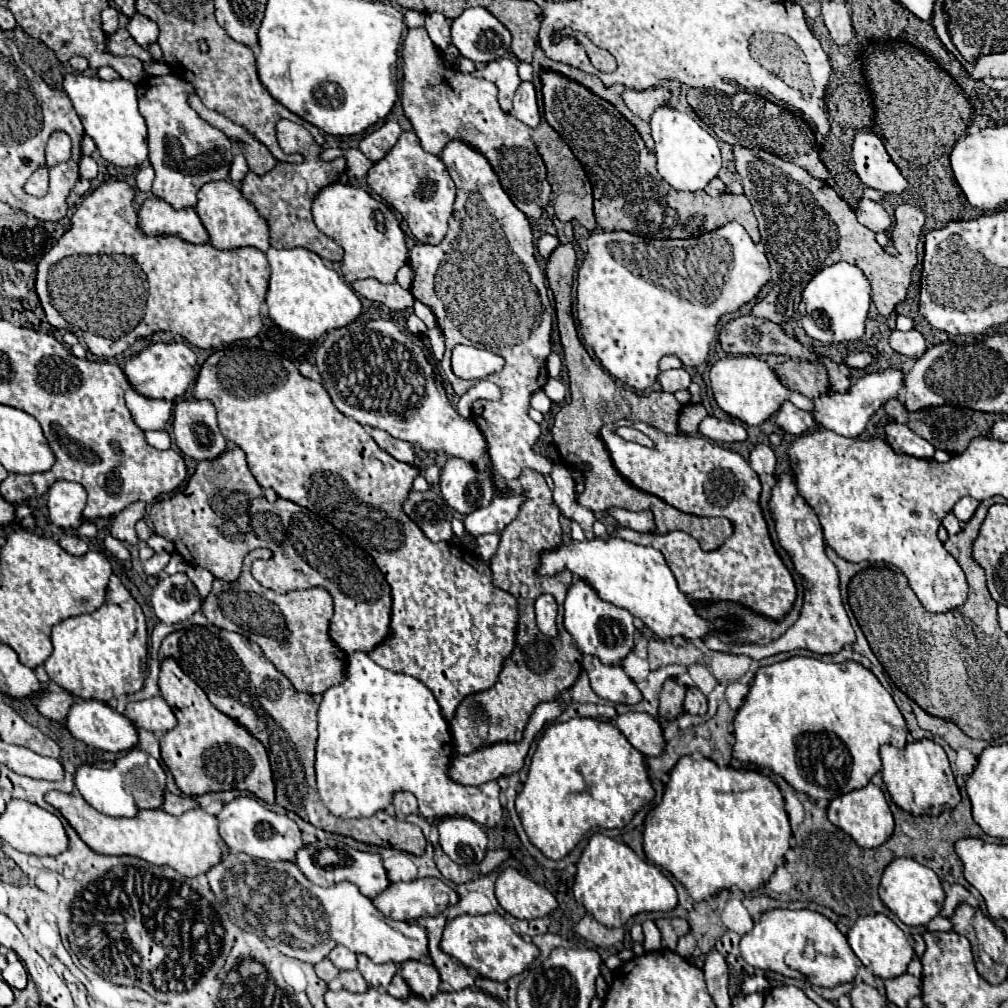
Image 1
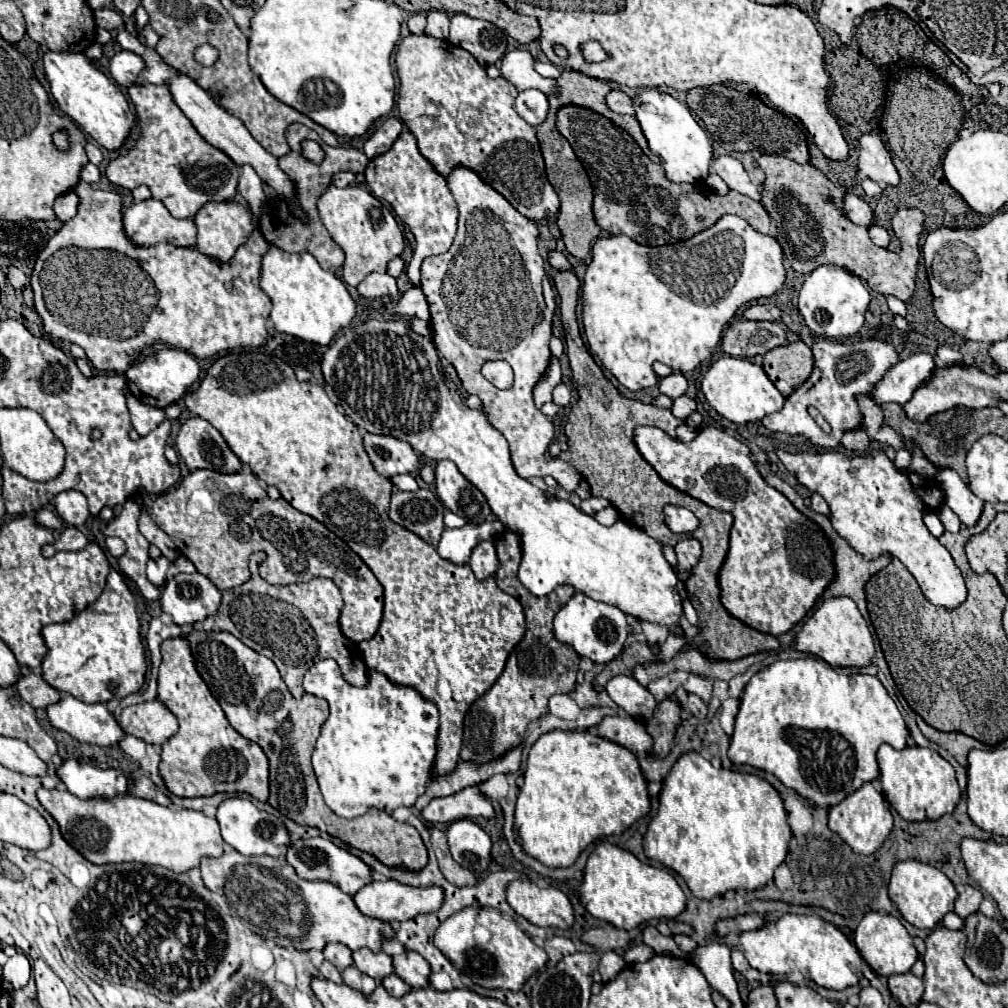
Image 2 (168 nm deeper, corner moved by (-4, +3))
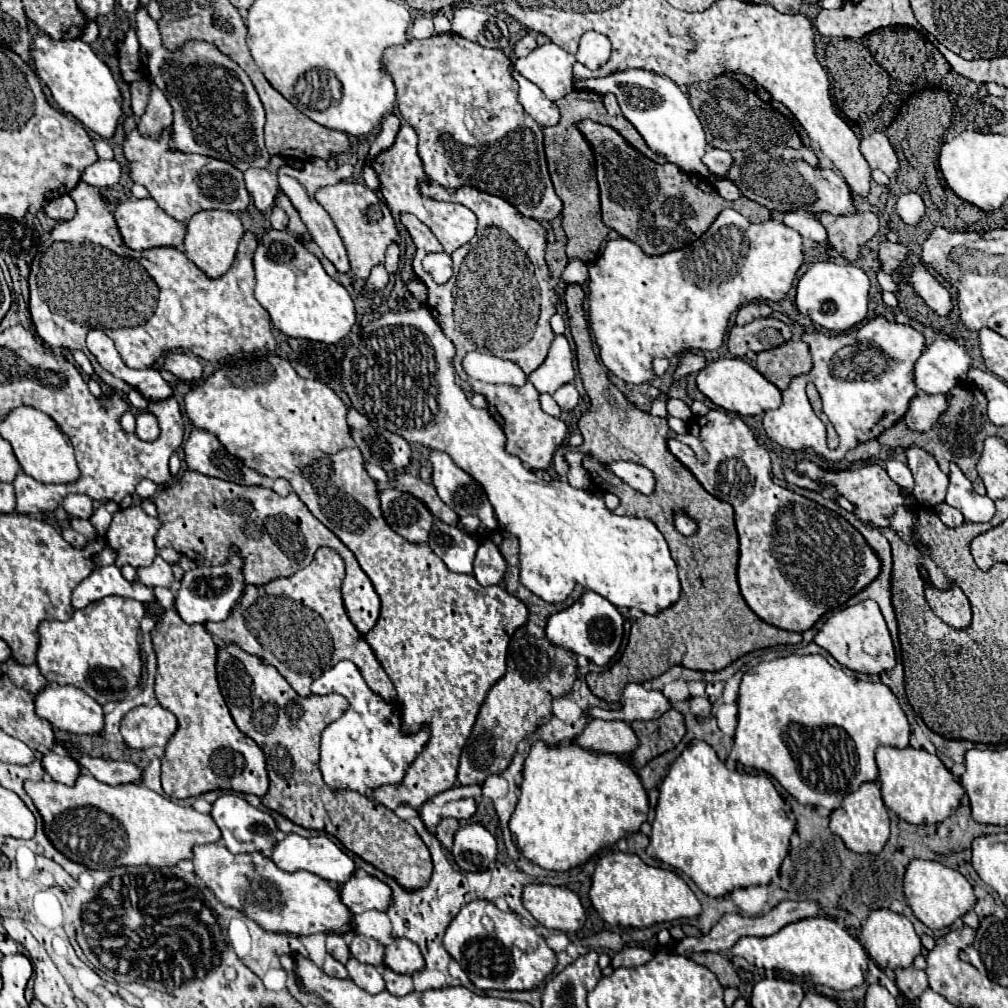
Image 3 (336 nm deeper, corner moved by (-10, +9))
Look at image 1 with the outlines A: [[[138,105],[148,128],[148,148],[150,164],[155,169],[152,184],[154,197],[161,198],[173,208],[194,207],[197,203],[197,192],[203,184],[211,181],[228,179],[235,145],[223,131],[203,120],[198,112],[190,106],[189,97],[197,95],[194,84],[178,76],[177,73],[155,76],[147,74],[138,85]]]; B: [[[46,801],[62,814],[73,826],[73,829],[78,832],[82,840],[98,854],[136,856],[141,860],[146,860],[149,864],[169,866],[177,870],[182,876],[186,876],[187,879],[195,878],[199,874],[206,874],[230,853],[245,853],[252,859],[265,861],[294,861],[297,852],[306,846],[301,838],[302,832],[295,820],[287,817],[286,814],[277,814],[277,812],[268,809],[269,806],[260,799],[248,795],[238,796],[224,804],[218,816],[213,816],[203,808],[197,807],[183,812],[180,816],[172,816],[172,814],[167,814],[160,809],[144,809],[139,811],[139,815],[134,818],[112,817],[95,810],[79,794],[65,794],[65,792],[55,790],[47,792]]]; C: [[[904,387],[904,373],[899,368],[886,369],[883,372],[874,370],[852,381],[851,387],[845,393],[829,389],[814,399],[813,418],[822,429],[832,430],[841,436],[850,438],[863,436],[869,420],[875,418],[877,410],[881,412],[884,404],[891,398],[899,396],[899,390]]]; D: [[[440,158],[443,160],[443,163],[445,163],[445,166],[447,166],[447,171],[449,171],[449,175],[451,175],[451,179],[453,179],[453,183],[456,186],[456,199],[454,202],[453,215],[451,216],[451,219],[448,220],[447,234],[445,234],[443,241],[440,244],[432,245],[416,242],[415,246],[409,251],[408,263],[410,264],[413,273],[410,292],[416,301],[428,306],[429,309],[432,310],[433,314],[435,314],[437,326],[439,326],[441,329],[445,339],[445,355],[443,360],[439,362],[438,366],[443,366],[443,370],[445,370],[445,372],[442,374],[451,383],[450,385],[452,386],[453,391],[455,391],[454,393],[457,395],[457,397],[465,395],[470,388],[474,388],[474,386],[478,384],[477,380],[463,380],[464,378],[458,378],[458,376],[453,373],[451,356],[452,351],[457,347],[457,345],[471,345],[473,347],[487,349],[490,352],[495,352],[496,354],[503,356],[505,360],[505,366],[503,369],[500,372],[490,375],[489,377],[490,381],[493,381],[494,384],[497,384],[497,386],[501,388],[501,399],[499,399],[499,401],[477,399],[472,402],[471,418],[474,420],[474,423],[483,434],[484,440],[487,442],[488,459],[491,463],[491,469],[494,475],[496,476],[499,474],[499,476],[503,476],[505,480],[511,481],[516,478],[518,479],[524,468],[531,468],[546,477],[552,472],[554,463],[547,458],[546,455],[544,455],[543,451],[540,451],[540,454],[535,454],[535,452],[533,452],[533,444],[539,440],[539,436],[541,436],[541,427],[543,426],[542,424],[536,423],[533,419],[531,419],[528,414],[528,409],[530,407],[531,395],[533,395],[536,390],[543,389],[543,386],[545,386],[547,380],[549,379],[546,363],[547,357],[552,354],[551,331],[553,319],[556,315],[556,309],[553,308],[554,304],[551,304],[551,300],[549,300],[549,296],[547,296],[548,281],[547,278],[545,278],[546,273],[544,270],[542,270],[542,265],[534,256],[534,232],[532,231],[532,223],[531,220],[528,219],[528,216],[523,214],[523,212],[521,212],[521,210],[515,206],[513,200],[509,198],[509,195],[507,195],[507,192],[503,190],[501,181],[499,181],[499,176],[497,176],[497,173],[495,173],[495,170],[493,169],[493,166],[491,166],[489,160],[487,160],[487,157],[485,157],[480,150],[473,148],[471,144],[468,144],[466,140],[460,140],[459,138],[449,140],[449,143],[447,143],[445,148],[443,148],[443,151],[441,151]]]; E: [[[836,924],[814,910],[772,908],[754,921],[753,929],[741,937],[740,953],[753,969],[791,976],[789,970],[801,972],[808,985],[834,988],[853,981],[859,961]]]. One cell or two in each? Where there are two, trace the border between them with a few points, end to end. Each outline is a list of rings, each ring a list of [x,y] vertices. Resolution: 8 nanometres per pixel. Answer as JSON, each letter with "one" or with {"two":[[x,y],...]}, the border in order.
{"A":"one","B":{"two":[[217,816],[218,833],[231,852]]},"C":"one","D":"one","E":"one"}

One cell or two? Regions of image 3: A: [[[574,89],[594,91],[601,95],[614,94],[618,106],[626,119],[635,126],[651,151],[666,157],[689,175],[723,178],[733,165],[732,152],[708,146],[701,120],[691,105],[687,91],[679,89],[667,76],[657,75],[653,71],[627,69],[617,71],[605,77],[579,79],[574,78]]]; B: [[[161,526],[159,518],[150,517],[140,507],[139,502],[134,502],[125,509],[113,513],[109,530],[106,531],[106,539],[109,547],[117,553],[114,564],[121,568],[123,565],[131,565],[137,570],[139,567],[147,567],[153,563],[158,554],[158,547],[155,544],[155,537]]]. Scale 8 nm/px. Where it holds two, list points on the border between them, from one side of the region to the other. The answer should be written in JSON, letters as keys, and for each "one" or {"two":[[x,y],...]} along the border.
{"A":{"two":[[708,146],[701,159],[711,175]]},"B":"one"}

